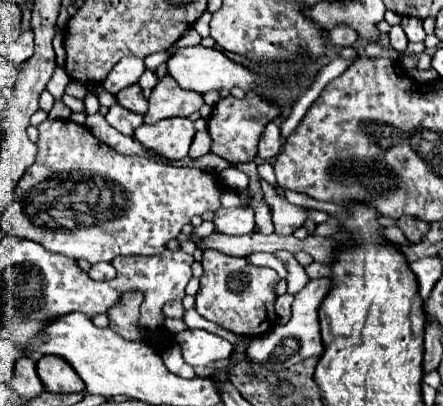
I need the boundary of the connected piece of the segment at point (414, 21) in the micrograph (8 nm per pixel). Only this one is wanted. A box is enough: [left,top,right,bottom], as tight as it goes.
[400,18,426,42]

